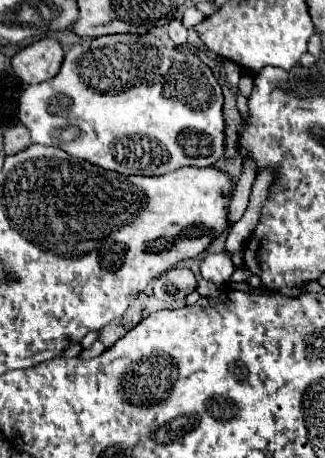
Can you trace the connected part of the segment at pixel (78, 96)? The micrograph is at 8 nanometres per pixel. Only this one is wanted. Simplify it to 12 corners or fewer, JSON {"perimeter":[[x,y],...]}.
{"perimeter":[[152,34],[24,86],[30,138],[122,174],[214,166],[222,90]]}

